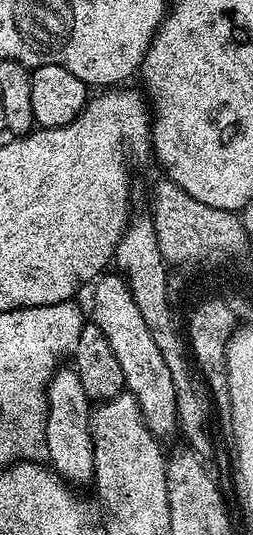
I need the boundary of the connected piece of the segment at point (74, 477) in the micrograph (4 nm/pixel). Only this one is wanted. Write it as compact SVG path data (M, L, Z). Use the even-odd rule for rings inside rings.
M62 366L46 390L46 454L49 467L71 485L89 485L94 479L94 447L90 433L92 401L73 367Z

